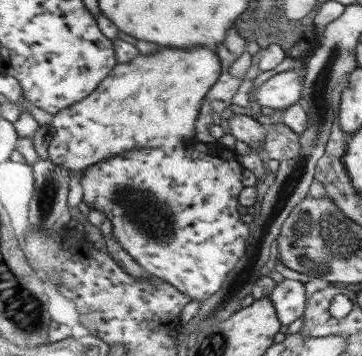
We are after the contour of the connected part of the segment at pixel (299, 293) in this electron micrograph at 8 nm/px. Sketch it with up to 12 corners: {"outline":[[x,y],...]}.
{"outline":[[300,281],[276,282],[270,296],[278,320],[289,325],[303,316]]}

